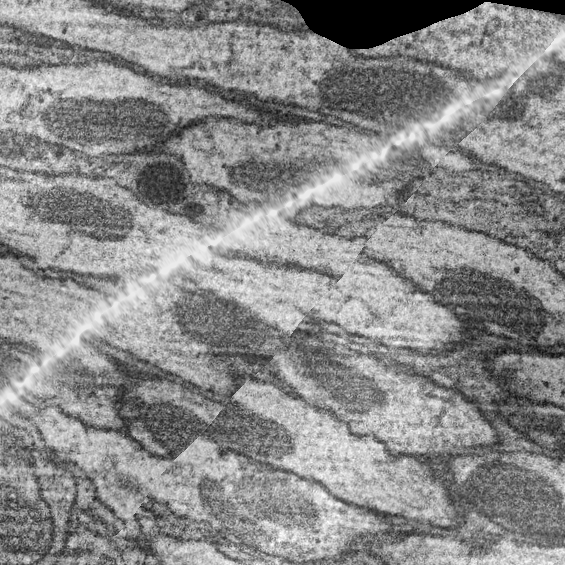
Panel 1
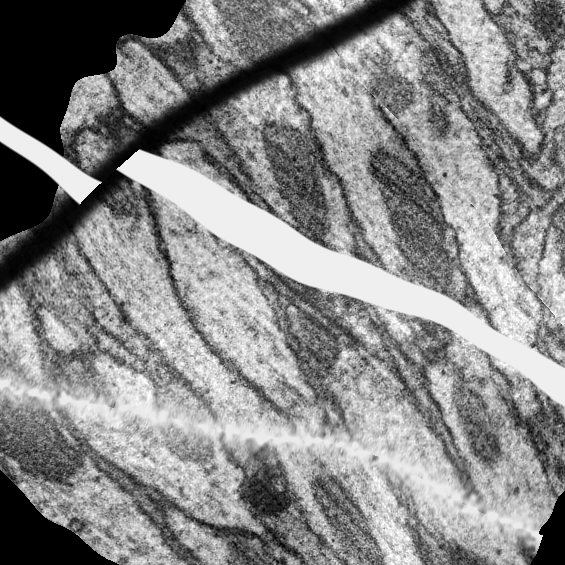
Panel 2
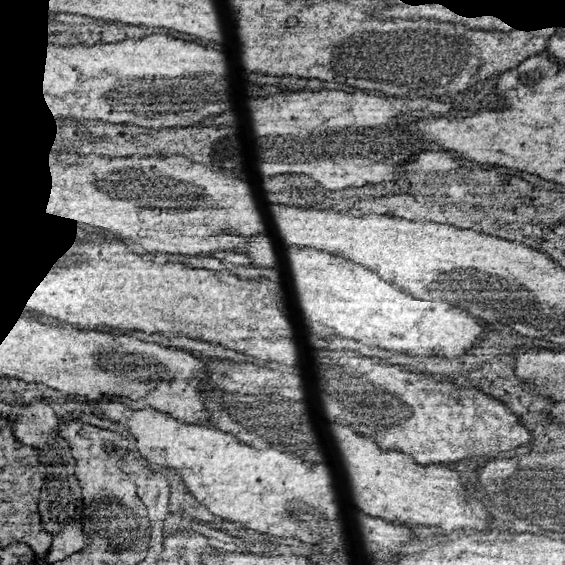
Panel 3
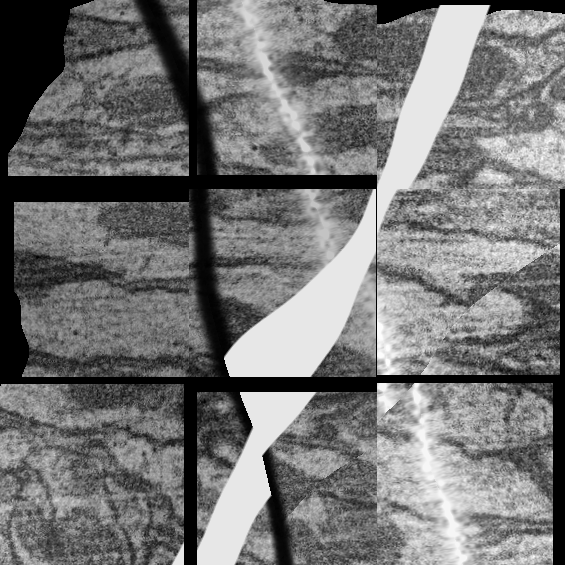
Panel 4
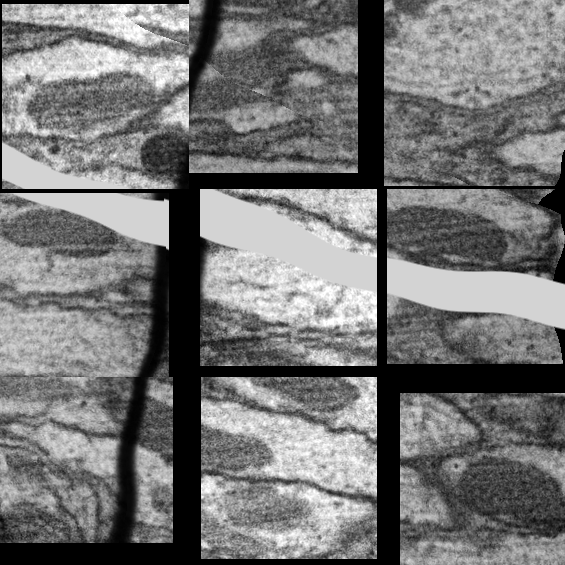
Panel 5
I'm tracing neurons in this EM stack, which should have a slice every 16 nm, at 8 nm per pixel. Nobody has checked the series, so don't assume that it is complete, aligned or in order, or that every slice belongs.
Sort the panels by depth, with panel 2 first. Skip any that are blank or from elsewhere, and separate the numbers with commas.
2, 3, 5, 1, 4

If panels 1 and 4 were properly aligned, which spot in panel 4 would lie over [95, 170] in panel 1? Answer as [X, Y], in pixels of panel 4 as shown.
[169, 150]

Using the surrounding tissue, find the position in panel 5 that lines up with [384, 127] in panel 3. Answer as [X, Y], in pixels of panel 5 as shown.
[252, 50]

